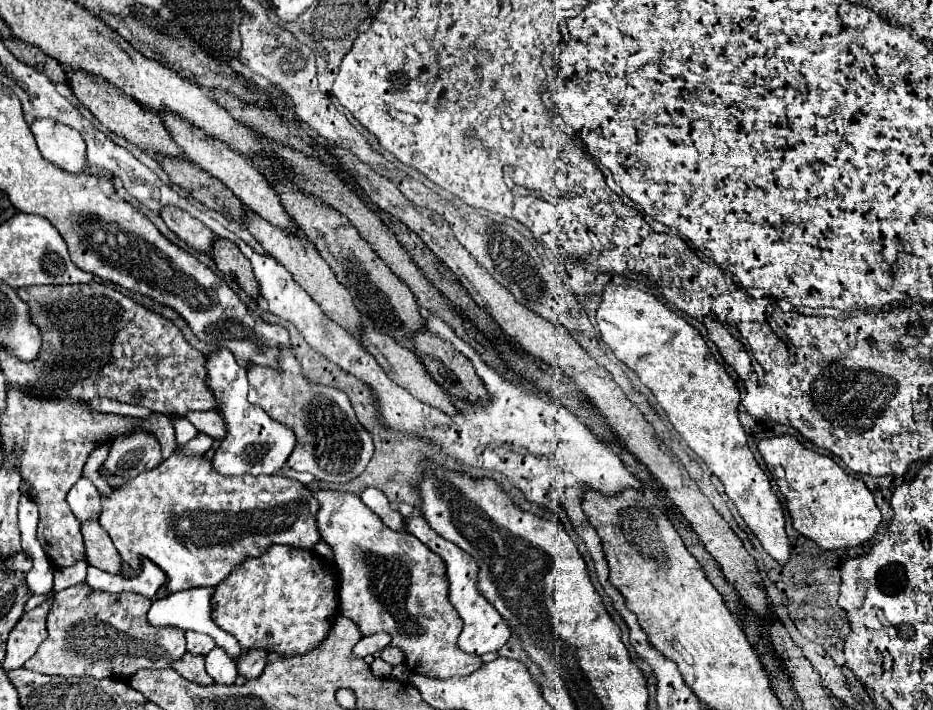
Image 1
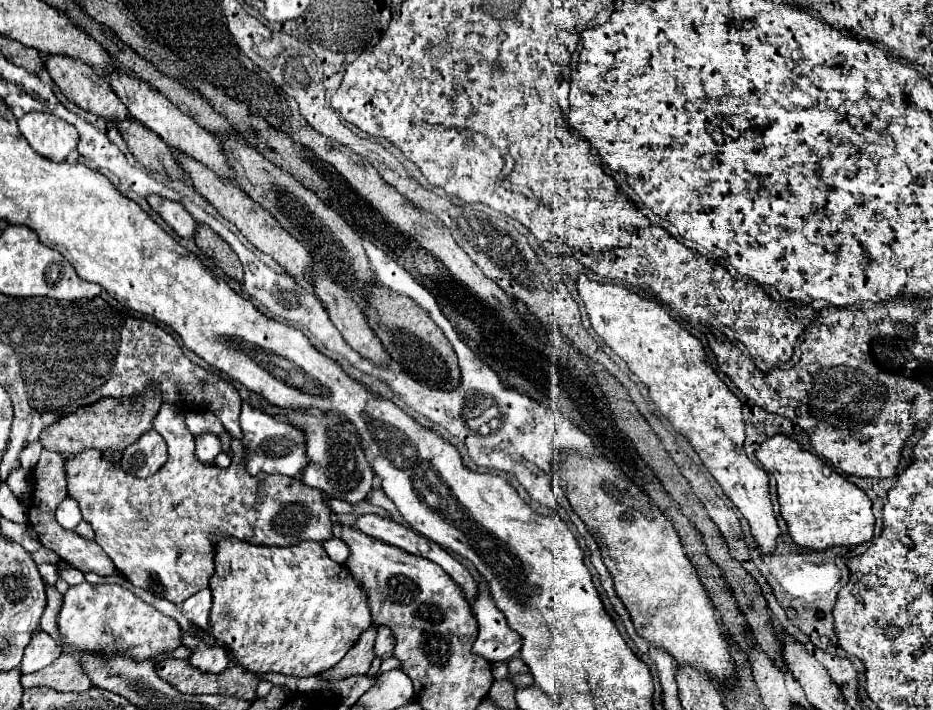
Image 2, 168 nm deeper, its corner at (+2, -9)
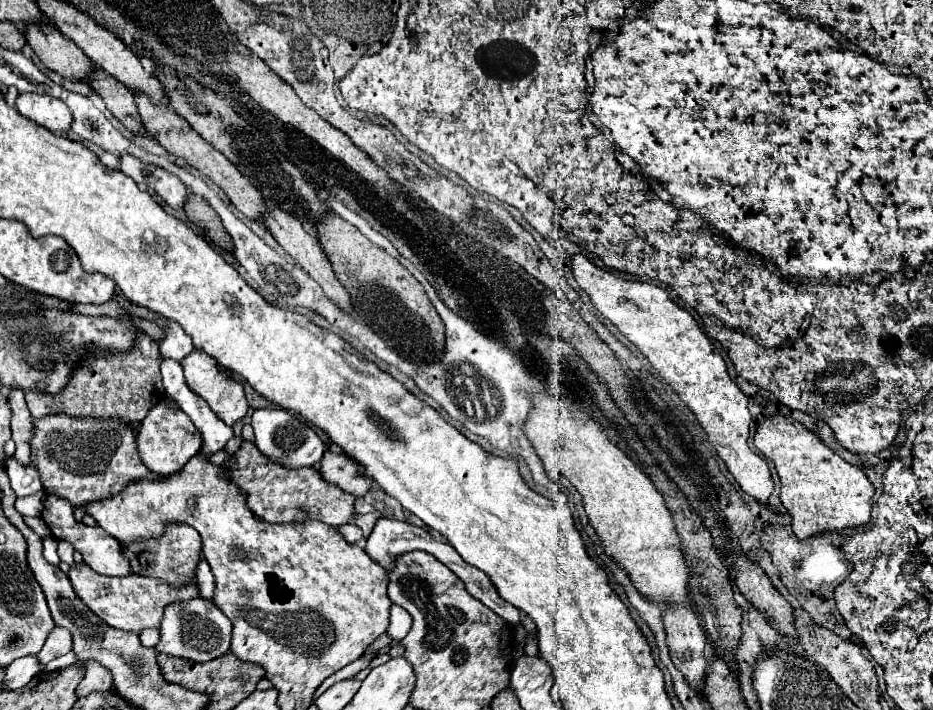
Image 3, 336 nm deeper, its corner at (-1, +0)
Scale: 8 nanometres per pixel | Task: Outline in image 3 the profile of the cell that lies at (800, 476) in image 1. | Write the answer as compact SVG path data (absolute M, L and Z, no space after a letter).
M772 416L756 428L754 446L774 462L780 476L780 500L792 516L792 530L802 540L820 532L858 528L870 522L874 486L864 472L822 444L818 434L806 430L792 418Z

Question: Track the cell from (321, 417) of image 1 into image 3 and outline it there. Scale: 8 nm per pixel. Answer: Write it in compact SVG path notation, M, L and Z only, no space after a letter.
M328 448L322 456L318 472L324 480L328 480L328 484L336 484L352 496L364 496L372 486L372 480L366 476L364 466L346 456L342 450L332 452Z

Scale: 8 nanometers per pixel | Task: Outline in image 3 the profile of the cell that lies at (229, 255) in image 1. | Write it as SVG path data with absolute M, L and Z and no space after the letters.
M190 194L188 200L186 200L186 216L190 222L194 222L202 234L206 238L210 238L216 246L220 246L222 250L226 252L234 252L234 244L232 244L232 238L228 236L228 232L224 230L224 226L220 224L220 218L212 212L212 208L200 198L200 196L194 196Z

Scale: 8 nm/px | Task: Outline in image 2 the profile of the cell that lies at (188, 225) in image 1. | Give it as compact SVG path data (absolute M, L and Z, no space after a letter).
M147 195L147 203L165 219L165 223L179 235L179 237L187 237L191 239L195 235L197 229L197 221L193 221L193 217L189 215L189 211L171 199L165 199L161 195Z

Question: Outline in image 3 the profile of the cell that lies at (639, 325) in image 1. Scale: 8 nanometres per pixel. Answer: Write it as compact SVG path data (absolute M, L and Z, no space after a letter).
M582 254L572 256L572 272L578 286L590 296L594 308L646 356L652 368L692 410L702 430L706 432L708 442L716 448L718 456L724 460L728 472L736 478L742 492L758 500L762 508L768 508L768 498L774 492L774 482L766 460L748 448L748 430L752 422L748 412L748 398L728 376L726 362L722 360L716 346L708 340L708 336L700 330L694 316L674 304L664 288L616 276L614 272L598 268Z

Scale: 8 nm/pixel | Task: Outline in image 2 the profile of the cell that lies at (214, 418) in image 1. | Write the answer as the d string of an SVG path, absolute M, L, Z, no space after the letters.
M165 401L153 421L153 427L157 433L163 435L163 439L167 439L169 445L169 461L153 477L133 477L131 473L123 471L119 463L111 463L109 459L105 459L103 453L97 449L83 449L81 453L67 455L65 459L67 495L79 503L83 519L91 523L95 531L95 541L113 559L115 567L125 573L131 585L141 587L143 591L155 591L159 597L181 605L197 591L209 587L209 577L213 575L213 537L235 535L237 539L253 545L289 547L309 539L323 543L333 535L331 507L327 505L325 493L307 487L299 479L287 475L259 473L249 477L245 469L245 449L241 441L232 439L233 459L227 469L221 469L217 465L205 465L197 461L197 457L193 457L193 435L211 431L220 436L225 430L213 413L187 413L185 423L185 415L173 403Z

